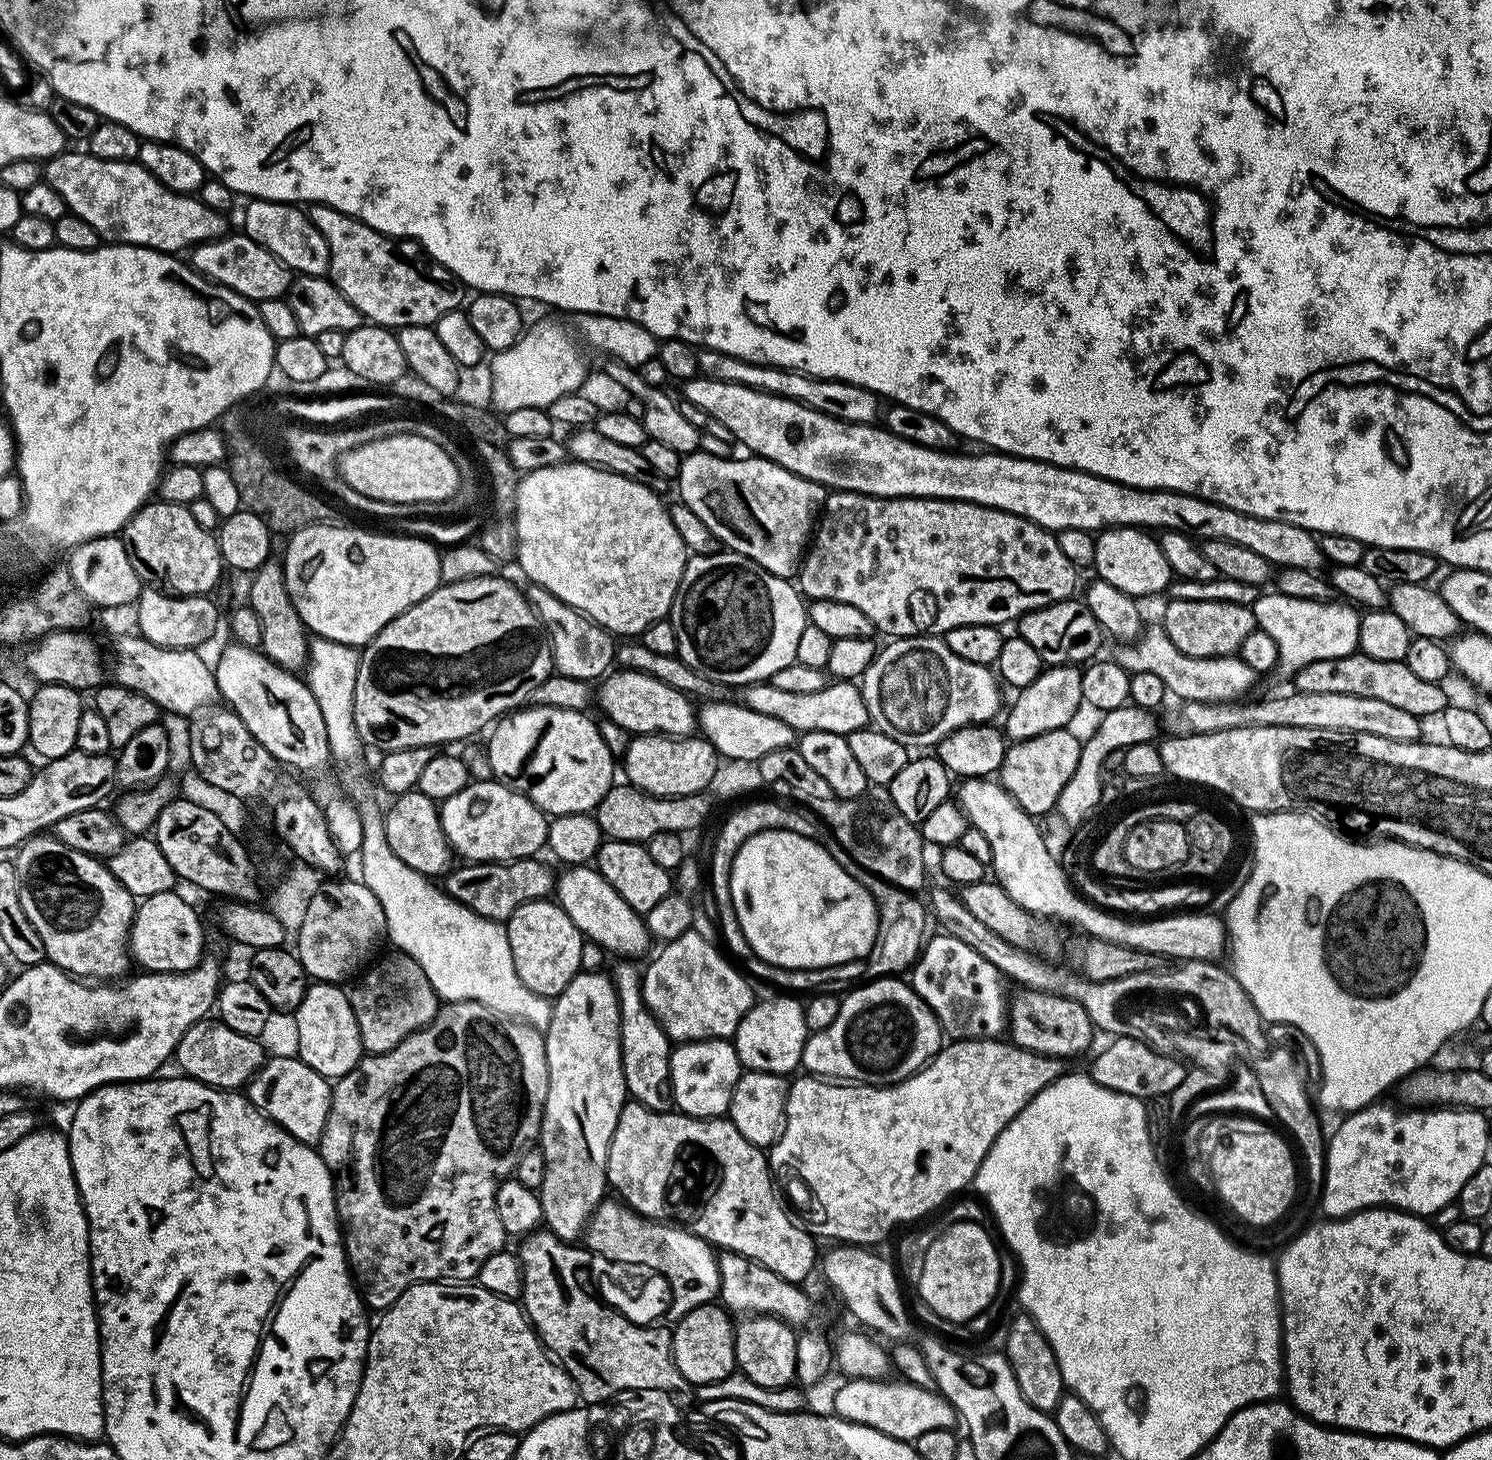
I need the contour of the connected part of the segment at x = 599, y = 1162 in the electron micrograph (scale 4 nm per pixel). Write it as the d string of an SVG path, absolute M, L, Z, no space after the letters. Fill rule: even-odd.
M583 970L577 972L576 976L570 981L566 987L555 997L552 1008L552 1017L548 1020L548 1032L543 1033L544 1045L546 1046L546 1062L548 1063L548 1093L546 1094L546 1102L544 1103L544 1120L540 1124L540 1134L538 1137L538 1147L544 1152L545 1158L545 1176L541 1182L538 1195L540 1197L540 1205L544 1211L544 1224L556 1235L560 1240L576 1242L585 1235L586 1225L592 1219L592 1213L605 1199L606 1189L608 1188L608 1151L610 1150L610 1142L614 1130L618 1126L618 1118L620 1111L629 1099L628 1087L624 1081L624 1067L622 1066L622 1054L620 1053L620 999L616 993L616 985L611 975L604 976L603 971L585 972Z

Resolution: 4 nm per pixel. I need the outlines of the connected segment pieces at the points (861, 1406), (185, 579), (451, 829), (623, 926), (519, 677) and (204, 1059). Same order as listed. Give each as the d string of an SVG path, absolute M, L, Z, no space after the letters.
M903 1378L883 1380L845 1379L844 1385L832 1396L831 1411L844 1420L862 1426L870 1426L895 1440L914 1442L918 1434L926 1430L955 1429L958 1417L955 1408L947 1398L931 1388L914 1386Z
M164 500L144 504L122 529L130 566L148 586L159 586L177 596L207 596L220 584L220 571L226 565L220 558L217 537L194 522L186 504L168 504Z
M493 778L478 780L467 784L454 798L443 801L438 808L444 832L457 857L465 856L468 862L507 862L510 860L527 860L535 857L539 848L548 843L549 817L534 802L526 799L521 792L507 788L505 784Z
M568 866L563 869L564 873L559 873L554 889L555 903L560 905L562 910L578 926L578 930L583 932L589 941L592 941L609 953L617 952L620 956L640 956L650 945L648 927L644 924L644 916L634 911L602 878L602 874L597 872L592 866Z
M502 574L491 576L476 576L456 581L453 584L441 583L429 596L422 598L414 606L410 606L398 618L394 618L373 640L363 645L358 666L358 682L354 682L354 726L360 735L360 741L365 746L372 744L380 748L381 753L394 750L406 750L410 746L441 746L452 744L455 740L468 742L473 739L475 732L480 732L484 727L495 725L501 718L509 715L513 710L527 705L532 699L534 690L546 682L548 676L553 675L552 641L544 629L540 616L532 608L531 602L523 591L519 592Z
M205 1018L199 1024L190 1026L186 1034L180 1040L174 1053L175 1059L180 1059L180 1068L185 1077L201 1080L203 1084L209 1084L211 1088L221 1090L240 1090L248 1081L264 1067L266 1055L259 1039L251 1036L243 1036L230 1026L219 1022L213 1022Z

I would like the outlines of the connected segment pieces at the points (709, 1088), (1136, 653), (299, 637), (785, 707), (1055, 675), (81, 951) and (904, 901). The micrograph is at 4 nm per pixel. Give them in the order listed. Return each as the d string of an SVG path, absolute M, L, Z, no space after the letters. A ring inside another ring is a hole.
M713 1038L677 1043L672 1049L668 1065L670 1100L683 1115L720 1118L727 1113L732 1091L742 1071L736 1045L731 1039Z
M1149 625L1141 633L1139 640L1123 645L1117 654L1114 654L1116 663L1120 664L1129 674L1150 673L1162 678L1163 684L1169 693L1179 701L1206 701L1208 703L1225 703L1241 699L1258 680L1258 673L1246 663L1239 655L1211 656L1211 658L1198 658L1182 654L1174 642L1166 634L1163 625Z
M270 558L261 568L251 573L251 581L248 604L261 623L260 648L278 667L286 672L299 673L308 663L310 633L305 628L298 610L294 610L294 602L286 590L283 563L279 559Z
M771 682L743 685L742 703L758 714L767 714L769 718L778 718L786 722L797 734L806 732L833 732L839 736L849 736L854 730L869 727L868 711L864 695L852 682L830 682L815 694L793 694L787 690L778 690Z
M1052 666L1041 671L1040 676L1030 686L1019 689L1015 693L1016 701L1012 709L1003 717L1002 731L1009 741L1029 740L1038 734L1046 734L1050 730L1068 728L1075 718L1076 711L1084 704L1082 694L1081 669L1076 666Z
M51 834L30 837L19 845L16 854L22 910L26 910L26 918L38 930L47 959L77 978L123 977L130 965L128 935L137 901L114 878L107 863L70 850Z
M851 863L847 869L849 874L859 884L866 886L866 890L870 890L870 894L876 899L876 909L880 915L880 935L878 937L880 956L873 955L871 957L871 960L873 959L872 968L876 971L873 973L884 978L892 978L897 974L907 973L912 965L920 959L921 951L926 943L924 927L927 926L928 920L930 924L930 912L925 901L923 904L919 900L921 898L919 895L902 890L898 886L878 878L878 874L874 874L862 866Z

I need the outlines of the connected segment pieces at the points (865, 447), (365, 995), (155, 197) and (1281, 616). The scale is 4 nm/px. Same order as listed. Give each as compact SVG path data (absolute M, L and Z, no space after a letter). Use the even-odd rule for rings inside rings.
M697 374L692 380L683 381L682 388L684 388L683 403L693 404L698 406L698 410L706 410L709 421L721 424L723 431L727 433L733 441L745 444L749 448L749 453L755 454L759 459L769 460L778 466L782 466L786 470L790 470L794 474L798 474L802 478L812 480L816 484L824 485L825 489L835 490L838 492L861 492L867 496L887 496L895 498L897 496L919 496L930 500L965 500L971 504L981 504L987 508L997 508L1003 512L1012 512L1015 516L1026 518L1030 522L1034 522L1038 526L1048 529L1049 532L1055 534L1062 530L1086 530L1093 534L1099 534L1105 528L1142 528L1145 530L1163 530L1166 532L1187 532L1193 538L1199 538L1201 541L1206 540L1225 540L1226 542L1238 542L1238 546L1244 546L1249 550L1254 550L1254 553L1260 554L1262 558L1269 561L1273 566L1280 568L1297 568L1298 570L1310 570L1316 572L1320 567L1326 564L1326 559L1323 550L1320 548L1320 541L1313 533L1307 532L1302 526L1294 526L1290 522L1282 522L1281 520L1271 520L1270 518L1258 518L1250 514L1242 514L1238 510L1230 510L1230 506L1222 506L1213 500L1203 500L1200 496L1191 496L1185 492L1171 492L1165 488L1129 488L1127 484L1119 484L1113 480L1107 480L1101 476L1095 476L1089 472L1079 472L1077 468L1060 468L1057 464L1047 464L1045 460L1025 460L1022 456L1009 456L1001 454L995 450L985 451L985 456L955 456L955 451L941 450L939 448L927 448L926 446L918 446L914 442L910 442L906 438L898 438L894 434L890 434L887 428L883 426L873 426L870 424L851 424L845 420L838 418L830 418L826 414L822 414L818 410L814 410L805 404L794 402L790 398L782 398L775 396L769 392L762 390L754 390L750 386L742 386L734 382L722 382L715 380L703 374Z
M395 955L374 965L348 992L360 1031L360 1047L368 1054L394 1050L410 1034L427 1026L442 1007L430 978L422 974L422 966L414 958Z
M65 150L42 168L43 183L54 186L66 202L69 213L90 222L101 241L133 244L159 252L180 254L229 231L230 220L223 212L210 210L192 194L181 194L162 186L154 174L131 160L107 160L87 151Z
M1272 590L1260 595L1251 606L1257 625L1278 645L1279 667L1294 674L1310 662L1353 655L1358 648L1361 613L1347 602L1290 598ZM1340 603L1340 604L1336 604Z

